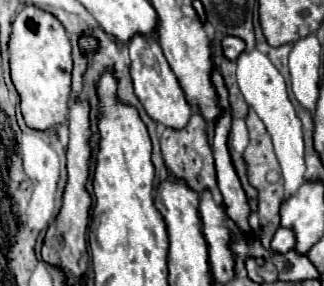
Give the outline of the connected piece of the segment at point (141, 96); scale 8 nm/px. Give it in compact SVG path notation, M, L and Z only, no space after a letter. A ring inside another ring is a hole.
M156 34L154 36L134 36L128 44L128 50L130 50L130 58L132 58L130 76L134 80L134 92L136 92L138 100L142 102L146 114L154 122L160 122L174 130L182 130L192 116L192 108L186 104L184 92L162 54Z

